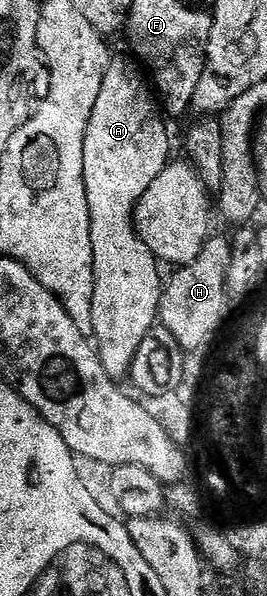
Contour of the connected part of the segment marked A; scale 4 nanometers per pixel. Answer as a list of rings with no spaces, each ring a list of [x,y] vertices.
[[[113,57],[108,63],[102,80],[102,92],[98,92],[98,104],[94,104],[94,112],[86,128],[82,152],[86,200],[90,212],[90,244],[94,252],[95,341],[98,343],[102,368],[106,368],[109,376],[117,380],[129,377],[138,344],[146,340],[146,332],[157,325],[160,316],[162,266],[138,236],[135,217],[138,200],[142,200],[146,188],[158,180],[170,161],[168,130],[164,127],[165,115],[154,97],[153,87],[145,71],[131,57],[128,58]]]

